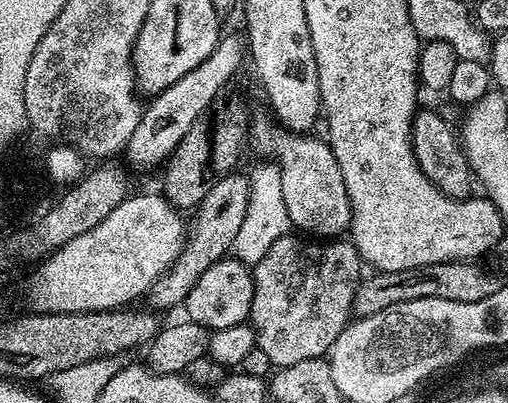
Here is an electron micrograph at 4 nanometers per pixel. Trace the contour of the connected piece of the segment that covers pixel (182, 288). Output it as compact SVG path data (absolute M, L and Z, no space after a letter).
M235 171L218 180L216 187L212 187L208 195L204 195L204 199L193 214L194 222L192 220L189 222L186 244L182 246L176 263L172 263L172 267L163 277L156 279L156 283L149 291L148 305L151 310L174 309L177 305L179 308L185 302L188 291L196 287L196 279L200 279L200 275L204 275L204 271L208 271L212 263L222 260L230 253L232 243L248 211L250 182L251 178L247 174L245 177L242 171Z

